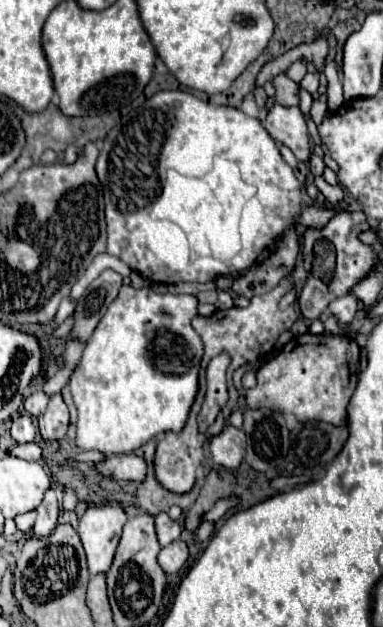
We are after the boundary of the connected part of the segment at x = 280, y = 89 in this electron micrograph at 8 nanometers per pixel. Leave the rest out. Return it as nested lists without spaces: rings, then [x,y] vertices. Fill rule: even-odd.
[[[277,74],[271,82],[275,86],[277,104],[281,104],[281,106],[297,106],[299,104],[299,86],[287,74]]]

